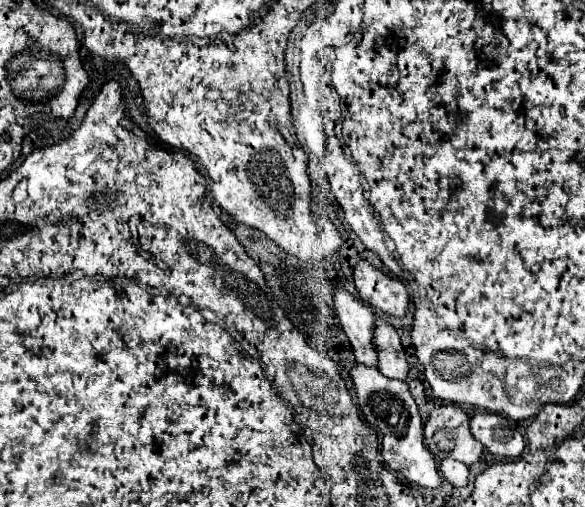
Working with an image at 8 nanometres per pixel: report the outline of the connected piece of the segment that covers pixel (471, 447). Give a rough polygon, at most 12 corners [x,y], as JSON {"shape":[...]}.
{"shape":[[457,404],[431,410],[423,426],[433,454],[471,466],[483,446]]}

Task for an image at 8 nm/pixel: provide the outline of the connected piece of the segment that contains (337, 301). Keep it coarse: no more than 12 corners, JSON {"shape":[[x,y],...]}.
{"shape":[[343,288],[333,306],[357,362],[375,364],[371,306]]}

